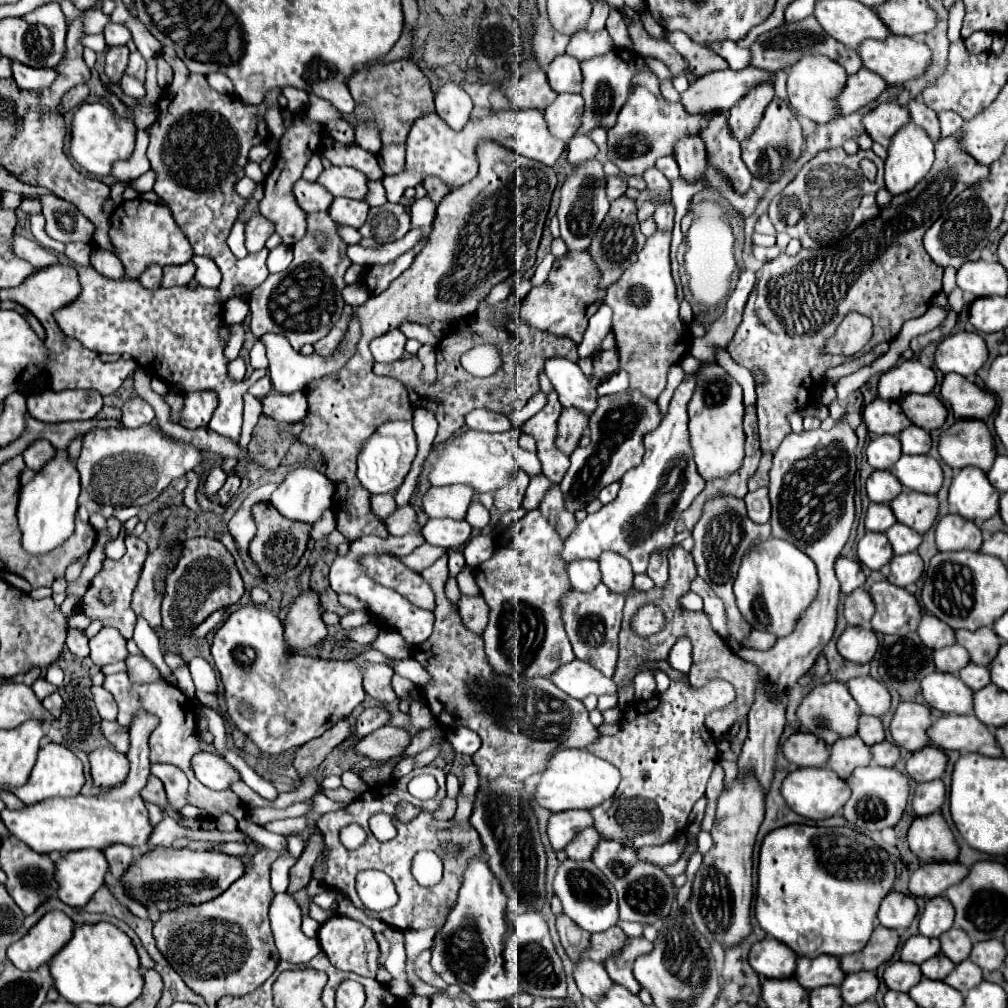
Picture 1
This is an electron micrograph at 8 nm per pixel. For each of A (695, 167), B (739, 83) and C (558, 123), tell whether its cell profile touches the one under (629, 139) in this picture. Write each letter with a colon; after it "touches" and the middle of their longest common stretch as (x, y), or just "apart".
A: touches (680, 138)
B: touches (688, 112)
C: apart

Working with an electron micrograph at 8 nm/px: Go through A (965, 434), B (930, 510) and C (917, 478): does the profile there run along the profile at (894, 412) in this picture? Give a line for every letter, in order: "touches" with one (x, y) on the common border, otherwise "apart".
A: apart
B: apart
C: apart

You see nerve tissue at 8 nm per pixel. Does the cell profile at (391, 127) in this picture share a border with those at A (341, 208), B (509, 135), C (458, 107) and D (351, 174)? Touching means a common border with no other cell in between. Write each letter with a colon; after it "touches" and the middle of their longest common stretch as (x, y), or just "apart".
A: apart
B: touches (413, 123)
C: touches (434, 101)
D: apart

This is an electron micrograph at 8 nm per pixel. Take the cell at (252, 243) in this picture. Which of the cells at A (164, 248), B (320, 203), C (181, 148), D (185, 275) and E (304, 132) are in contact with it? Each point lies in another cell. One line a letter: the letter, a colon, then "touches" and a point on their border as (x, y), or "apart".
A: apart
B: apart
C: touches (257, 251)
D: apart
E: touches (269, 220)

